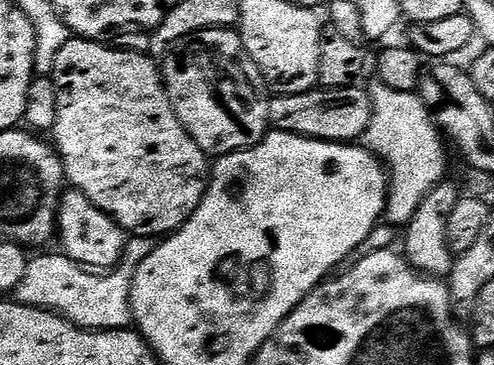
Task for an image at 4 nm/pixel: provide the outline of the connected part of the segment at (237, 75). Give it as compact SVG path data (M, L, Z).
M211 28L196 32L175 45L163 60L164 89L168 92L174 114L205 156L219 158L231 152L241 152L243 148L252 148L268 135L270 89L260 67L254 58L250 58L239 31L232 28Z

